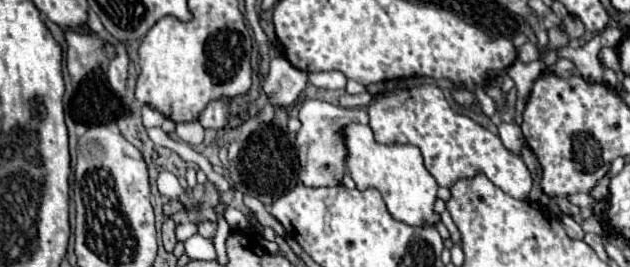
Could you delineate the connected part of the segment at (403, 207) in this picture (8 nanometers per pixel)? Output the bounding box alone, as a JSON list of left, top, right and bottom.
[346,125,440,227]

